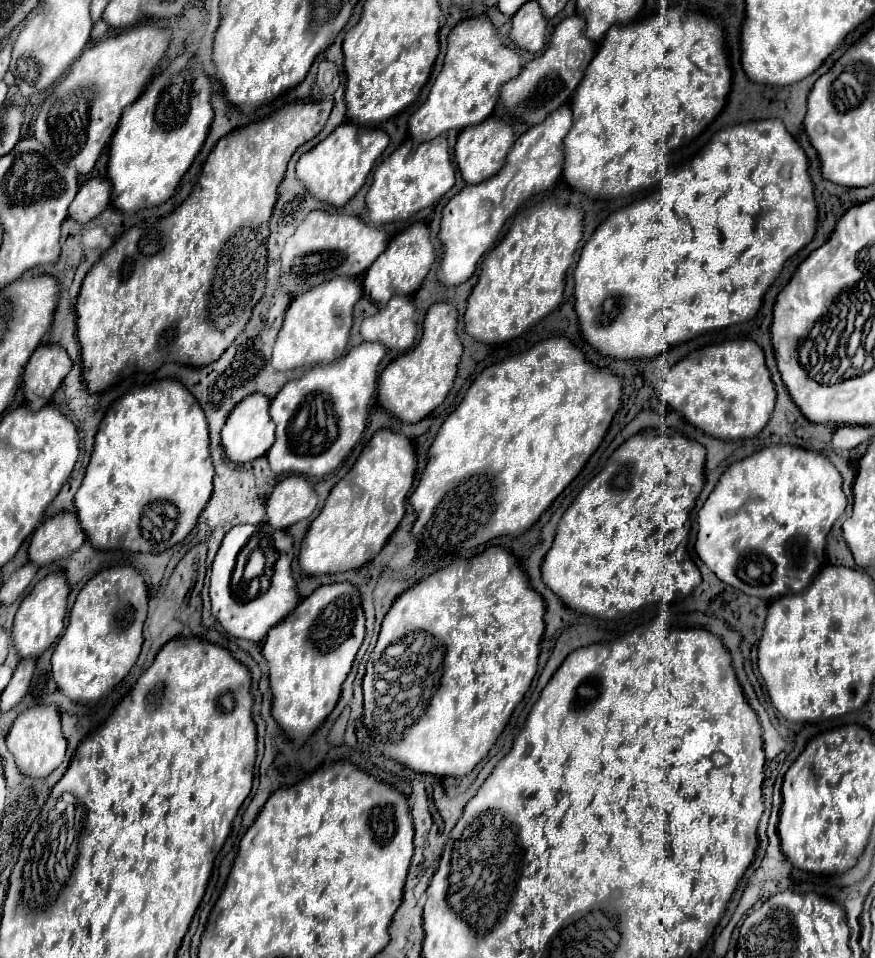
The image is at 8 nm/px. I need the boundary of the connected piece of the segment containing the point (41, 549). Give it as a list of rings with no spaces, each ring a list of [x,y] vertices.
[[[60,512],[48,518],[30,540],[28,556],[36,566],[46,566],[58,558],[70,556],[86,540],[86,534],[74,512]]]

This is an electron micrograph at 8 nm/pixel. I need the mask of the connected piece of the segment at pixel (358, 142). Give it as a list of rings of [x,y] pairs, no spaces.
[[[344,122],[326,140],[300,156],[296,164],[296,176],[318,200],[332,206],[344,206],[364,186],[366,176],[370,174],[374,162],[386,150],[386,146],[388,134],[384,130]]]

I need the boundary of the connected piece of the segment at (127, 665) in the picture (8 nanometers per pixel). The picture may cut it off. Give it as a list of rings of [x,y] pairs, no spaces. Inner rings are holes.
[[[114,566],[90,578],[76,596],[68,628],[52,654],[52,676],[60,692],[82,704],[106,696],[130,672],[140,654],[146,612],[148,588],[136,568]],[[90,638],[98,642],[90,642]]]

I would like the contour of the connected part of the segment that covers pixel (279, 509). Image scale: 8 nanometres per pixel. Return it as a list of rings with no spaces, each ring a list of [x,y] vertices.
[[[288,476],[276,484],[268,498],[266,516],[272,528],[290,528],[292,524],[310,518],[318,506],[318,496],[312,484],[302,476]]]

